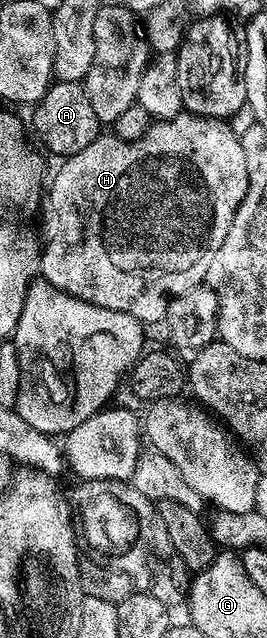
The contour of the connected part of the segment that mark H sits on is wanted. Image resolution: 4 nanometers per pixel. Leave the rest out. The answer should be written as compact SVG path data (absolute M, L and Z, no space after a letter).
M181 111L174 119L169 121L156 121L149 124L148 128L144 130L140 136L133 141L126 141L123 137L115 135L97 135L88 147L82 147L82 151L78 151L72 157L63 158L59 162L60 170L52 177L52 182L47 182L46 192L42 197L42 210L44 209L44 241L42 237L42 248L38 253L38 273L45 281L49 281L54 288L60 290L61 293L68 293L72 297L77 297L80 301L89 301L92 305L97 305L102 309L109 309L110 311L120 311L126 315L133 317L141 323L149 323L148 321L156 321L156 323L163 322L166 315L166 309L170 307L170 303L178 295L186 295L186 291L196 288L197 285L204 281L206 271L210 271L210 263L214 263L214 255L218 255L218 247L222 247L222 243L226 239L226 231L230 231L230 223L234 223L234 215L238 211L238 207L242 203L242 199L246 195L246 187L248 186L248 176L246 175L246 155L242 155L242 147L240 146L240 138L234 132L225 120L213 119L211 117L198 117L194 113Z

